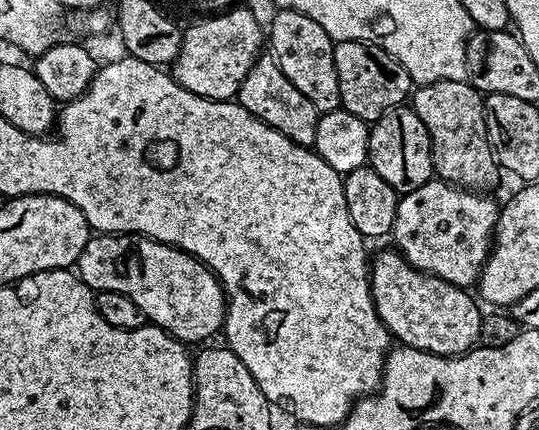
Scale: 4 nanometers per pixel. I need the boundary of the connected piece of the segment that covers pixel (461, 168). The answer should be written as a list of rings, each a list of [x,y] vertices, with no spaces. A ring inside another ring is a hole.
[[[439,80],[433,84],[417,87],[410,96],[410,107],[422,118],[432,143],[432,167],[435,175],[448,184],[469,190],[492,190],[496,179],[502,176],[501,169],[496,163],[496,155],[486,134],[484,121],[484,96],[467,80]]]

